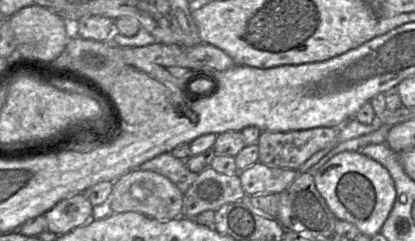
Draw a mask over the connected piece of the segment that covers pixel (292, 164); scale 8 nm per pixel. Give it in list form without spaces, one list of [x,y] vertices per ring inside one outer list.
[[[317,127],[288,132],[262,131],[258,161],[271,167],[298,171],[313,154],[336,141],[337,128]]]

